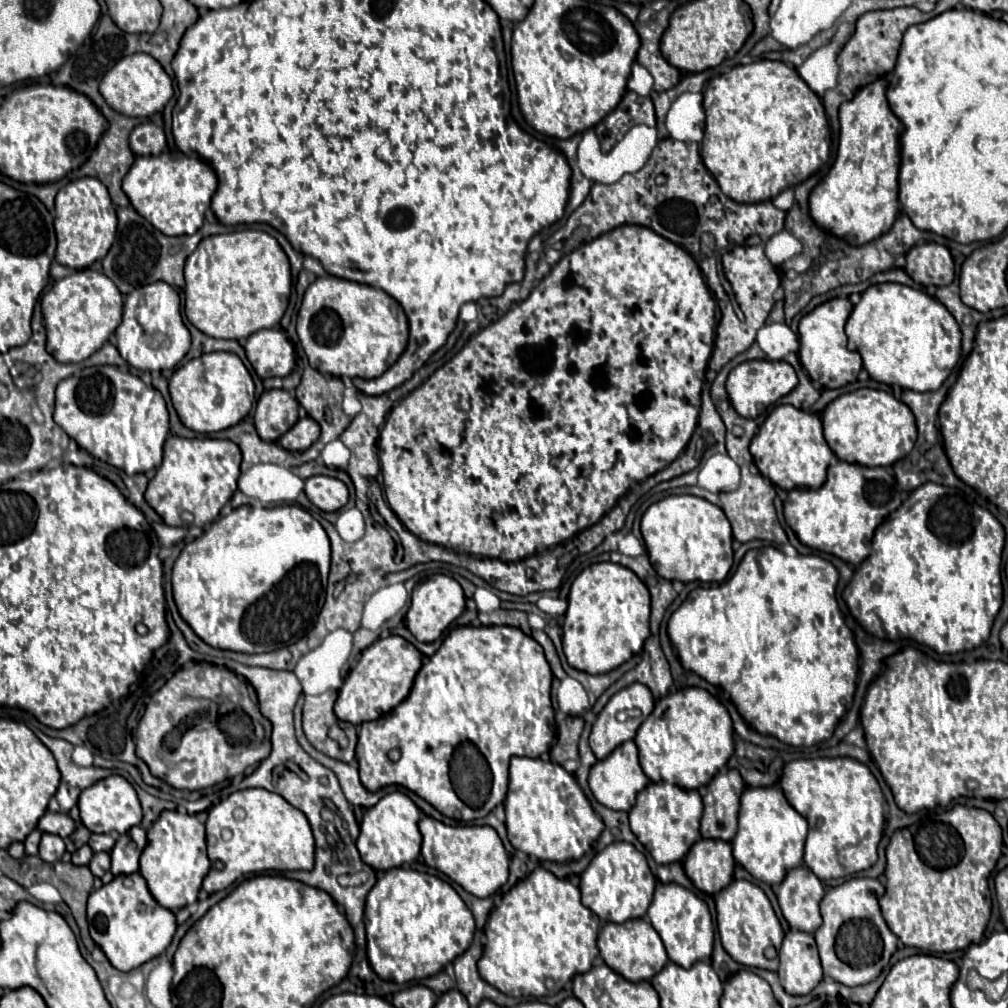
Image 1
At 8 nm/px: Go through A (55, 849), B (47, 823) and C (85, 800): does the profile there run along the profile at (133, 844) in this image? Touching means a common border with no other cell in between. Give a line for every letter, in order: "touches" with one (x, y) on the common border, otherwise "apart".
A: apart
B: apart
C: touches (128, 829)

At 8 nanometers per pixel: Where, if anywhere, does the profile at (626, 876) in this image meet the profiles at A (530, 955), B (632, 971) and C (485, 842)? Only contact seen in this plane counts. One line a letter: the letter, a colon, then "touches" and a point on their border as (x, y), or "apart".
A: touches (585, 905)
B: touches (623, 921)
C: apart

